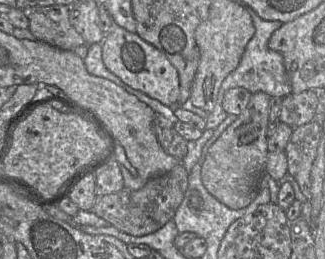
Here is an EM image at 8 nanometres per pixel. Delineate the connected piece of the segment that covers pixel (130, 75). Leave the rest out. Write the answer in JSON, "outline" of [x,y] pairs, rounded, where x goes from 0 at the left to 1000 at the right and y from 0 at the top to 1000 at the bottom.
{"outline":[[[345,85],[338,120],[323,131],[311,181],[320,251],[382,320],[511,409],[535,413],[548,402],[554,359],[548,278],[483,185],[354,85]]]}

